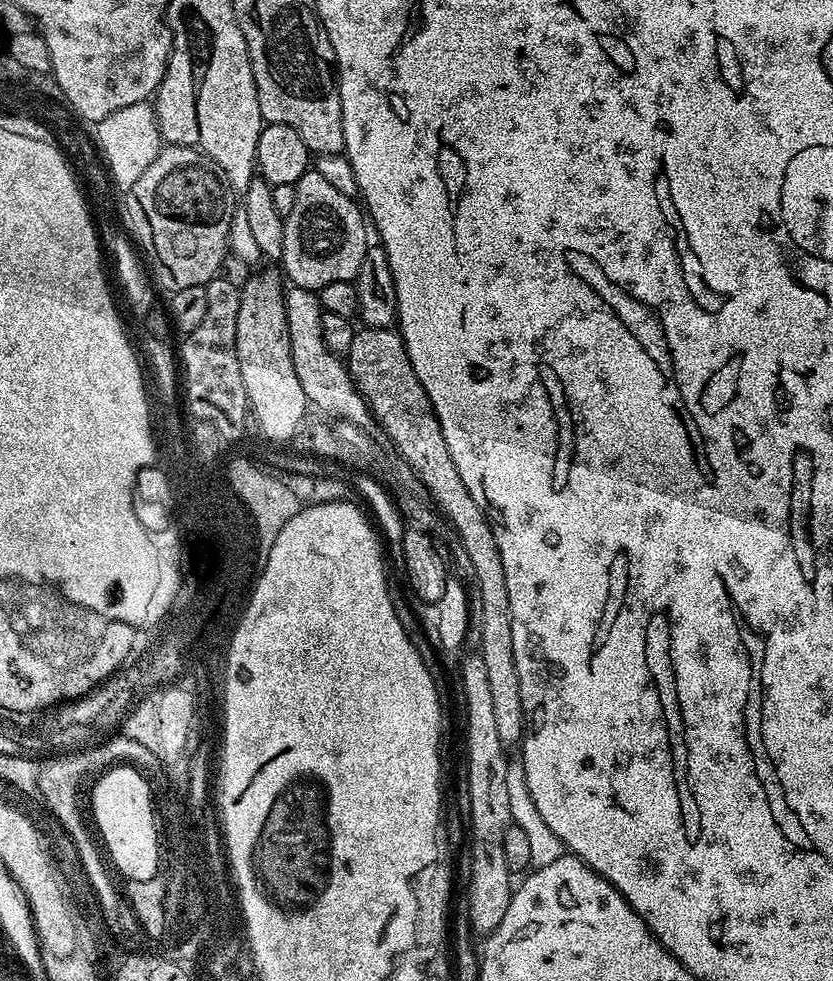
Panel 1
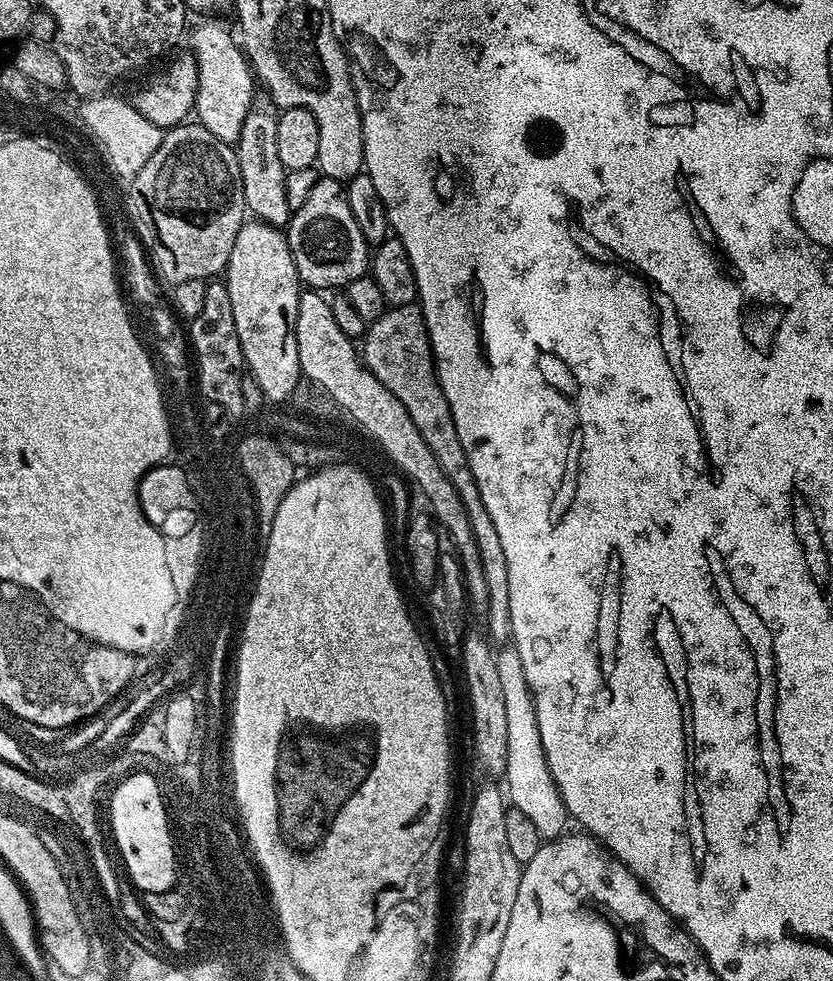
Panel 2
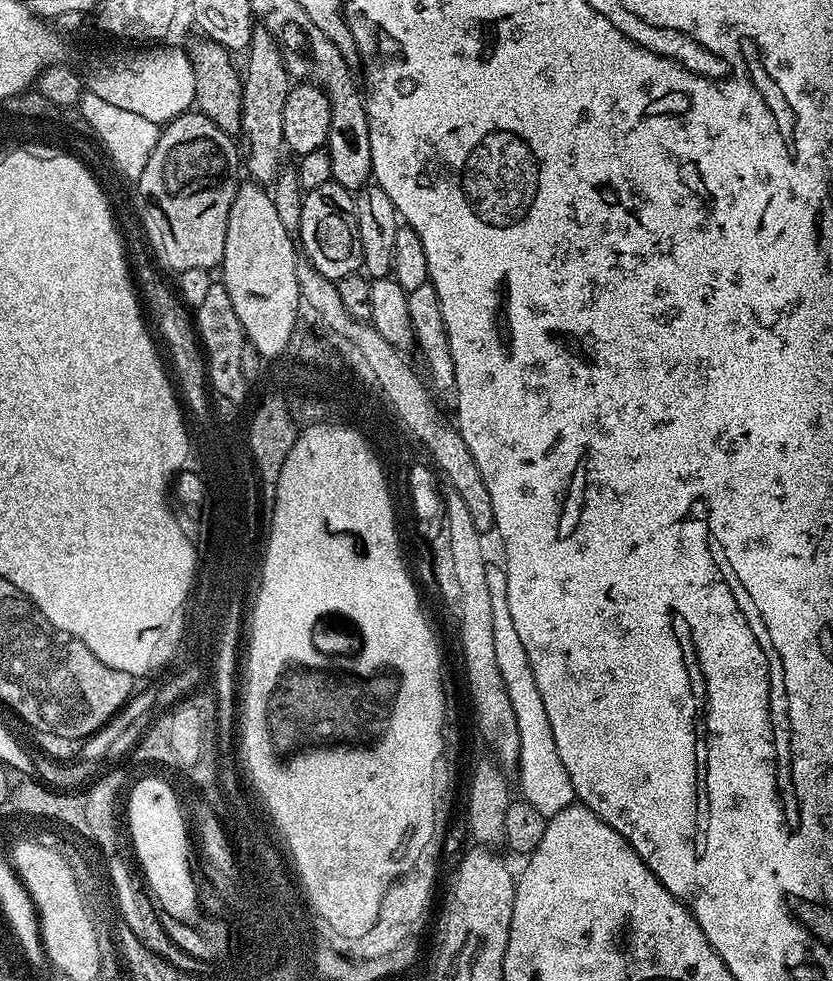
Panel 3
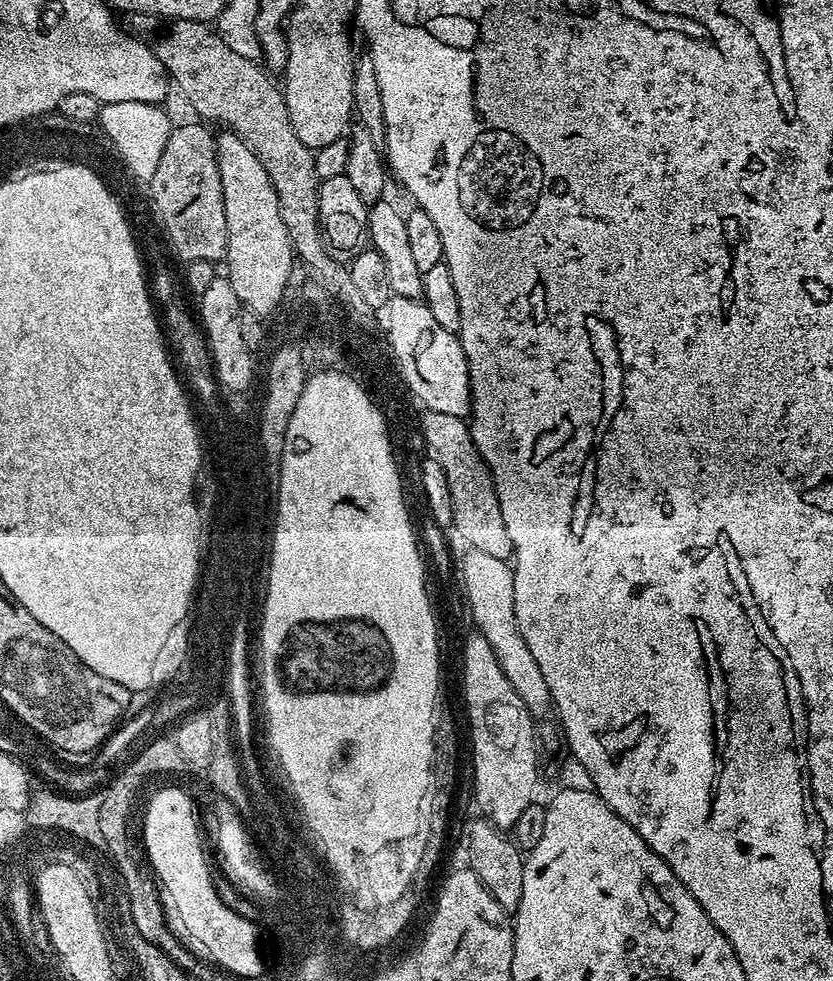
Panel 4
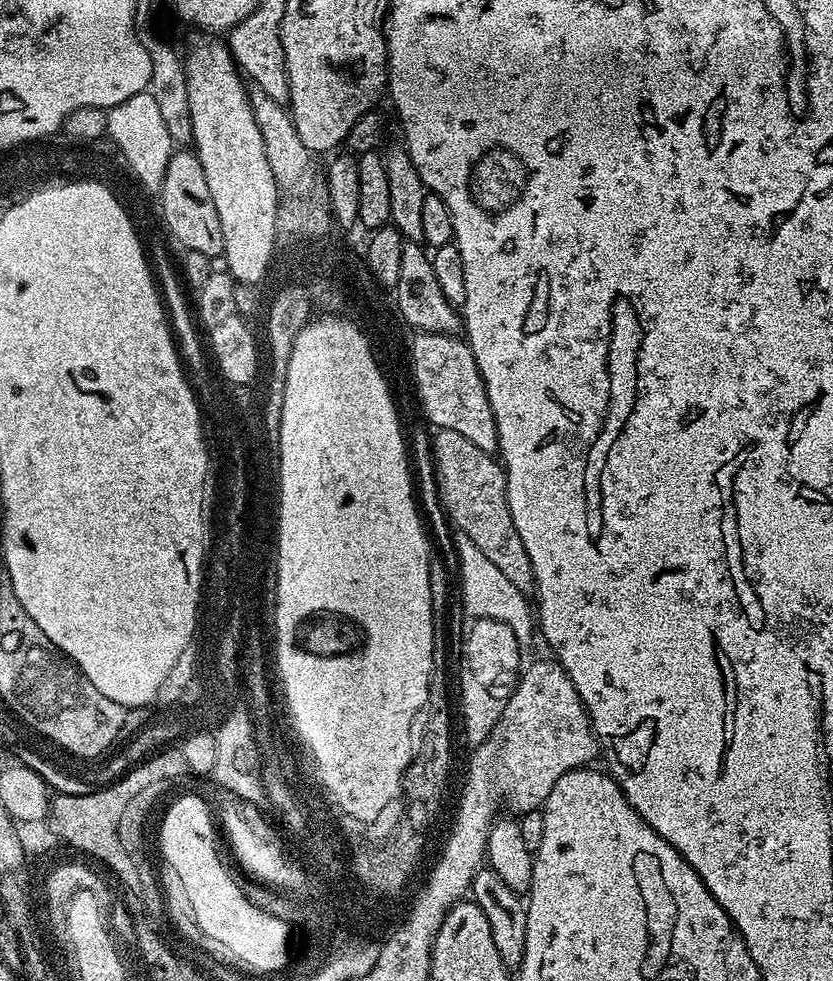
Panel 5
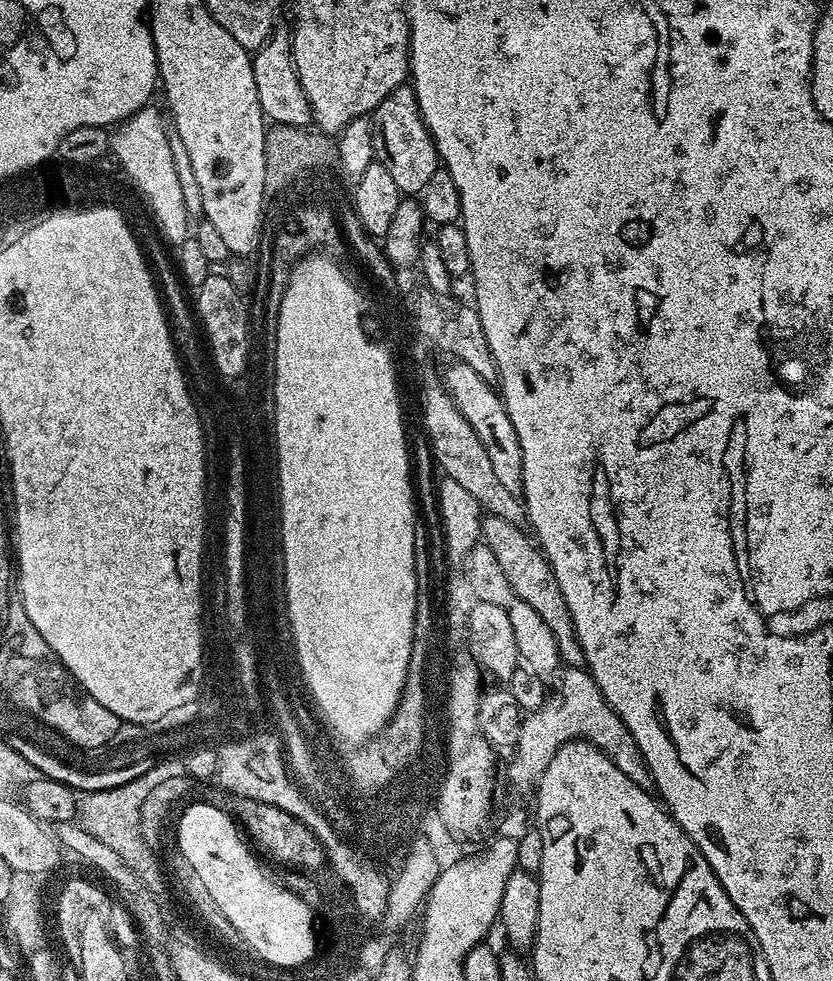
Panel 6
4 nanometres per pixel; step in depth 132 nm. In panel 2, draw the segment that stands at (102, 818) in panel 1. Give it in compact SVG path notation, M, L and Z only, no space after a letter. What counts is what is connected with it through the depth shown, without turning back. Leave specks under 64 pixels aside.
M135 771L111 789L109 818L113 826L111 839L124 859L127 879L141 893L162 892L172 884L172 848L168 848L168 832L164 832L164 812L160 812L160 800L153 792L156 784L148 781L148 772L141 776Z

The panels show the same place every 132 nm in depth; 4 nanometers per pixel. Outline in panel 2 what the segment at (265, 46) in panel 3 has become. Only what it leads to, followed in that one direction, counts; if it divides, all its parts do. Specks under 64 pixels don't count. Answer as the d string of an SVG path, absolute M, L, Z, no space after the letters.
M266 94L253 99L242 126L242 134L234 145L238 158L238 170L242 174L242 194L245 209L264 224L283 229L293 208L286 206L286 178L288 172L278 158L278 109Z

